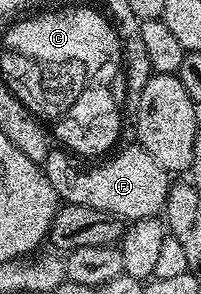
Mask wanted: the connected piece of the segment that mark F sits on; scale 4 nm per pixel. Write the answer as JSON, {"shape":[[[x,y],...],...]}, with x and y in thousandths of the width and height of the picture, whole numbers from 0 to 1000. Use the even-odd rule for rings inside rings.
{"shape":[[[657,500],[612,507],[587,531],[562,524],[468,554],[483,558],[468,571],[378,571],[343,548],[353,531],[338,514],[254,510],[214,561],[224,602],[234,619],[254,619],[289,684],[323,694],[453,701],[473,714],[592,735],[622,755],[781,735],[821,701],[851,629],[846,588],[826,585],[811,565],[791,565],[791,551],[771,551],[771,537],[751,537],[721,503]]]}

